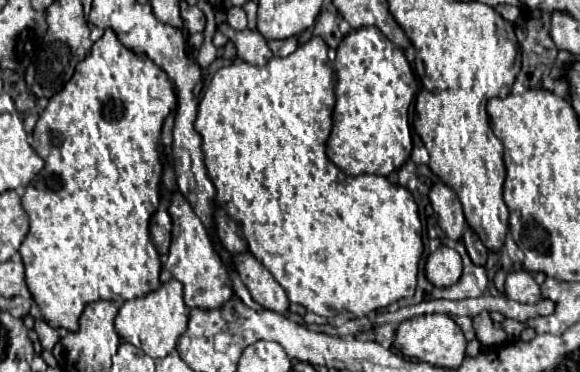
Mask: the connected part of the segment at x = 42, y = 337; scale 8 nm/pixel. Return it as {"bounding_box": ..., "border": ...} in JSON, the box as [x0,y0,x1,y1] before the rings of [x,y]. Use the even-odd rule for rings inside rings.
{"bounding_box":[35,319,59,351],"border":[[[43,319],[35,321],[35,333],[37,333],[43,349],[47,349],[47,351],[51,351],[55,347],[55,343],[59,341],[59,333],[53,327],[49,327]]]}

